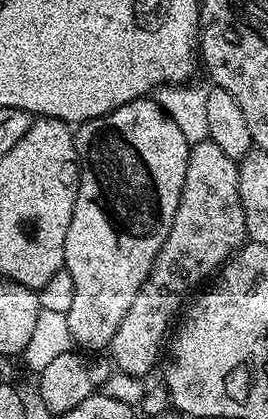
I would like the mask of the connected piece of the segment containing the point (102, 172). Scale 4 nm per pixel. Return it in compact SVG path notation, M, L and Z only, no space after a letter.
M152 97L131 99L126 105L122 105L105 115L100 115L97 119L85 119L75 128L74 134L76 136L76 152L80 158L80 184L78 185L76 204L72 210L70 229L66 233L66 249L64 250L63 270L68 271L70 277L74 277L74 305L70 305L67 317L73 344L77 348L85 347L88 351L96 351L99 347L107 348L111 344L126 309L130 309L130 301L134 301L140 287L148 279L154 261L170 233L174 213L178 209L178 201L182 197L182 185L186 181L186 165L188 164L190 144L188 138L182 133L182 129L178 129L178 125L174 125L171 117Z

